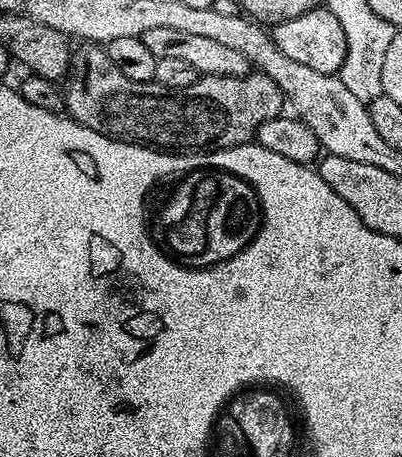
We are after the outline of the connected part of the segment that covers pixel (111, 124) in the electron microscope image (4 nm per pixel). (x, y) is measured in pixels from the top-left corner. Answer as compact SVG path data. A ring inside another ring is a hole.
M83 44L78 47L77 52L72 53L71 68L65 79L65 85L62 87L63 98L67 101L66 113L74 118L85 128L93 128L93 132L101 132L109 134L116 138L119 142L122 138L135 139L136 142L155 143L156 146L166 147L188 147L188 148L210 148L210 146L230 146L231 143L241 142L243 139L256 136L261 124L267 120L273 120L274 117L282 115L285 110L285 99L283 93L277 88L277 84L273 84L273 80L269 80L269 76L252 72L243 75L242 78L234 76L201 76L193 84L189 84L180 90L174 90L168 86L161 86L158 82L142 82L141 80L129 80L129 76L125 76L121 72L121 68L117 68L117 64L113 64L113 60L109 60L106 49L99 44Z

